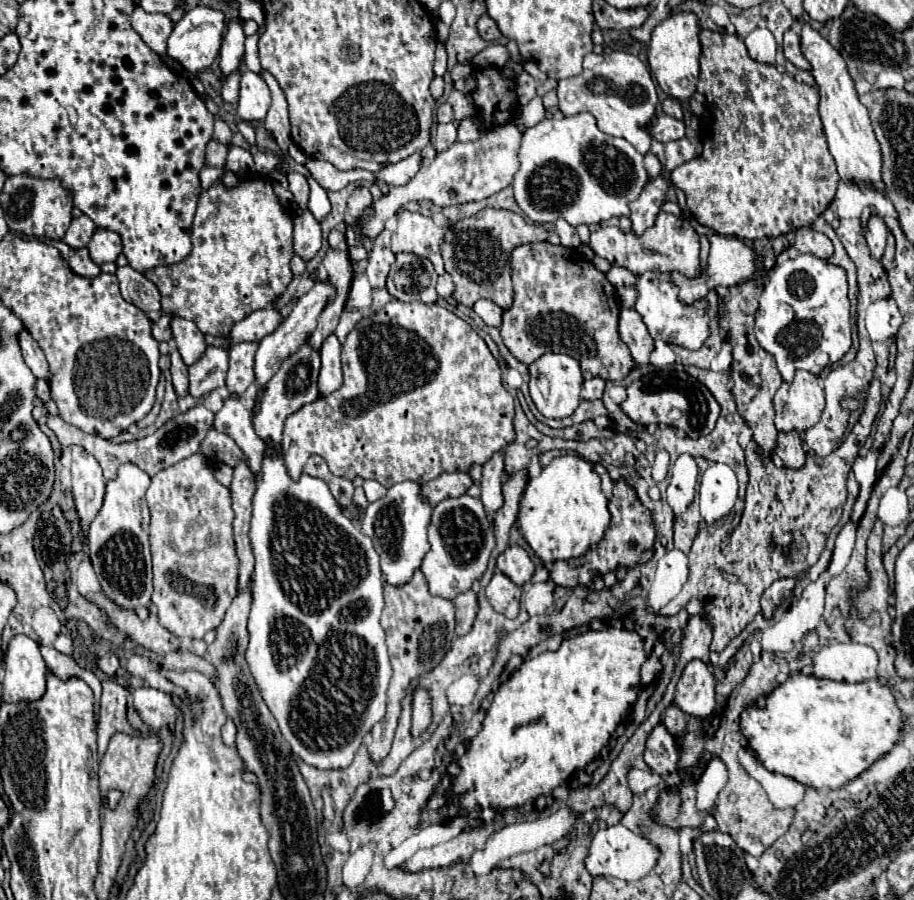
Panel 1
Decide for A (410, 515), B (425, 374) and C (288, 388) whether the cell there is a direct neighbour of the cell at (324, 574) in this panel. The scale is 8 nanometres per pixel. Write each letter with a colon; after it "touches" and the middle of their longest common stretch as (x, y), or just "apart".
A: touches (374, 549)
B: touches (286, 466)
C: touches (273, 441)

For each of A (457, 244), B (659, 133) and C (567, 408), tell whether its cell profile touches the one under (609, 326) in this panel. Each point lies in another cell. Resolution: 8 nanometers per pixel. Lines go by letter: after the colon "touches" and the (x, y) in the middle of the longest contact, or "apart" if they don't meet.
A: touches (510, 267)
B: apart
C: touches (562, 353)

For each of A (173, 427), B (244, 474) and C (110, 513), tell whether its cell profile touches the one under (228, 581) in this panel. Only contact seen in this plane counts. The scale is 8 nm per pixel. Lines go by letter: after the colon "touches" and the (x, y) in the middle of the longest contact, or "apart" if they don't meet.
A: touches (175, 463)
B: touches (234, 540)
C: touches (149, 543)

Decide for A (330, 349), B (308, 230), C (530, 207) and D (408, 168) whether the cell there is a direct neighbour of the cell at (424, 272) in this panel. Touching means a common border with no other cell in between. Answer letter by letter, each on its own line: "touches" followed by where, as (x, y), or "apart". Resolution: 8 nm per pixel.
A: apart
B: apart
C: apart
D: apart

